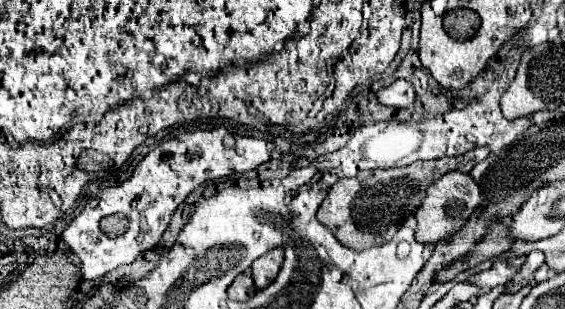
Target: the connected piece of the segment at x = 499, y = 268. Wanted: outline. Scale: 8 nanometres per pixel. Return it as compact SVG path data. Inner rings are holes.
M510 257L510 259L504 259L504 261L494 261L494 265L488 271L472 275L468 279L468 283L474 283L484 291L486 289L494 289L498 285L506 285L518 273L518 269L522 267L524 259L526 257Z

